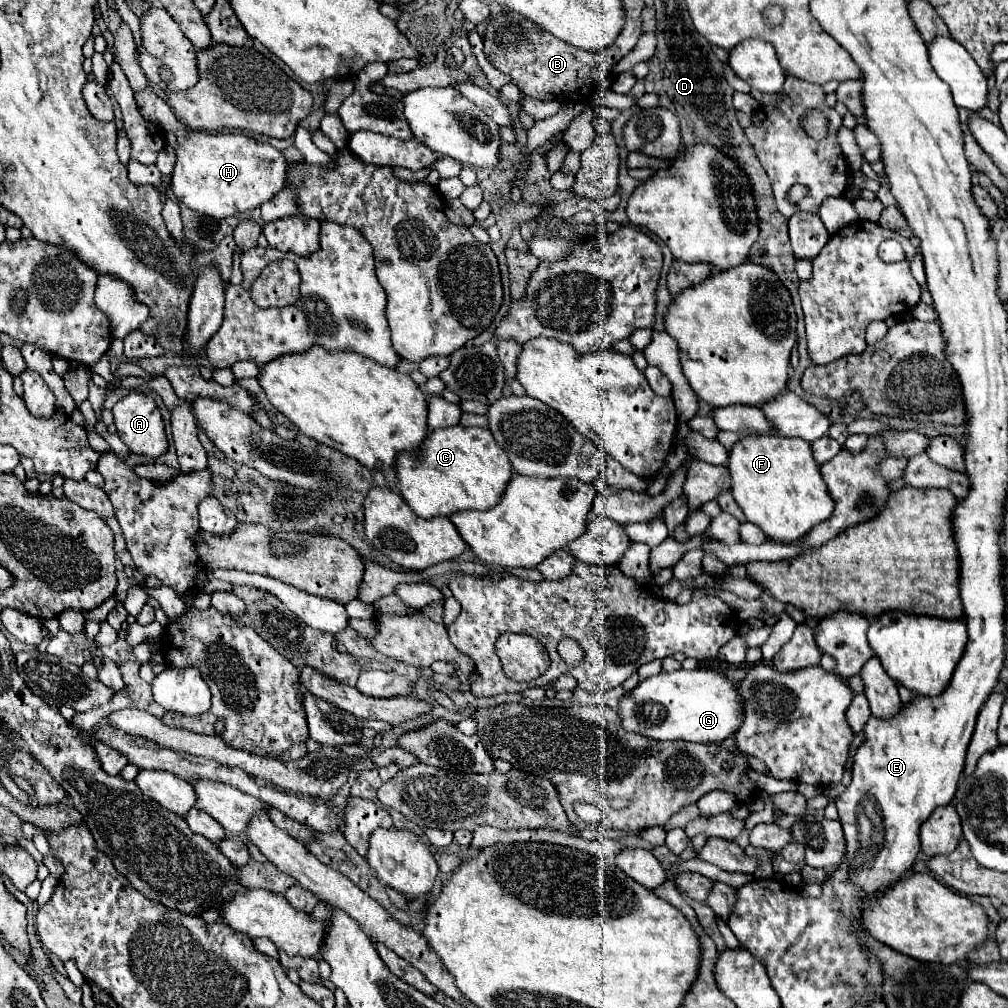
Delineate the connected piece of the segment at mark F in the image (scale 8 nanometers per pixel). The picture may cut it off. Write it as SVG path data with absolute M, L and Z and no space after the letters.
M776 433L748 435L730 451L728 469L732 475L730 491L736 503L746 519L758 525L766 539L774 543L800 541L834 511L834 499L822 481L810 443L798 437L778 437Z

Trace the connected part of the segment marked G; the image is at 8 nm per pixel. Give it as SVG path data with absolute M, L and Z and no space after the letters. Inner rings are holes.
M678 669L652 675L620 701L624 729L652 739L682 739L696 743L720 743L734 735L742 725L742 711L738 683L728 679L726 673L710 669ZM652 705L660 705L666 713L644 713L646 707Z

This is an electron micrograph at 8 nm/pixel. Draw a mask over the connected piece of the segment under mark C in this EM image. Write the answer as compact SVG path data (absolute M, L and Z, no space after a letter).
M456 425L432 431L416 457L402 453L396 463L396 473L400 493L412 511L418 517L432 519L466 509L484 511L494 507L502 499L514 469L488 429Z

